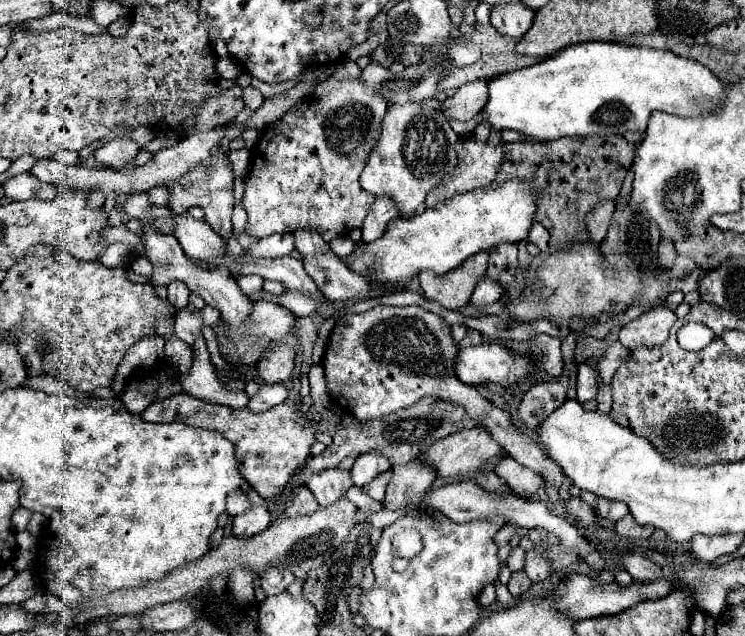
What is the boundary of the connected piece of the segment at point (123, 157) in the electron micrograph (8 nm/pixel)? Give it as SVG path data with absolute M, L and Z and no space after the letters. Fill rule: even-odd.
M123 136L121 140L109 140L107 144L103 144L97 152L95 158L109 168L121 170L125 166L131 166L131 162L135 160L139 152L139 146L135 140L129 140L127 136Z

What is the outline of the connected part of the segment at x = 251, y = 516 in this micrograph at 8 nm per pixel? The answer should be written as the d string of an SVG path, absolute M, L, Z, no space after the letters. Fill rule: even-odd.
M265 504L251 506L247 512L233 518L233 534L239 538L251 538L271 524L271 516Z

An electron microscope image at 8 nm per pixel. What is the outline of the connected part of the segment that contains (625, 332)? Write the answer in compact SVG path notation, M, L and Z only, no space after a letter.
M657 306L655 310L627 322L619 330L619 342L629 350L635 350L639 346L663 344L675 320L677 316L673 314L673 310L669 310L667 306Z

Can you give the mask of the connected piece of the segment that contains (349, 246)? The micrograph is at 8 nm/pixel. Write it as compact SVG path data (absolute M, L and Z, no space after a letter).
M345 236L345 238L335 238L335 240L331 240L331 248L333 248L333 252L335 252L339 258L345 258L345 256L349 256L349 254L355 250L355 244Z

